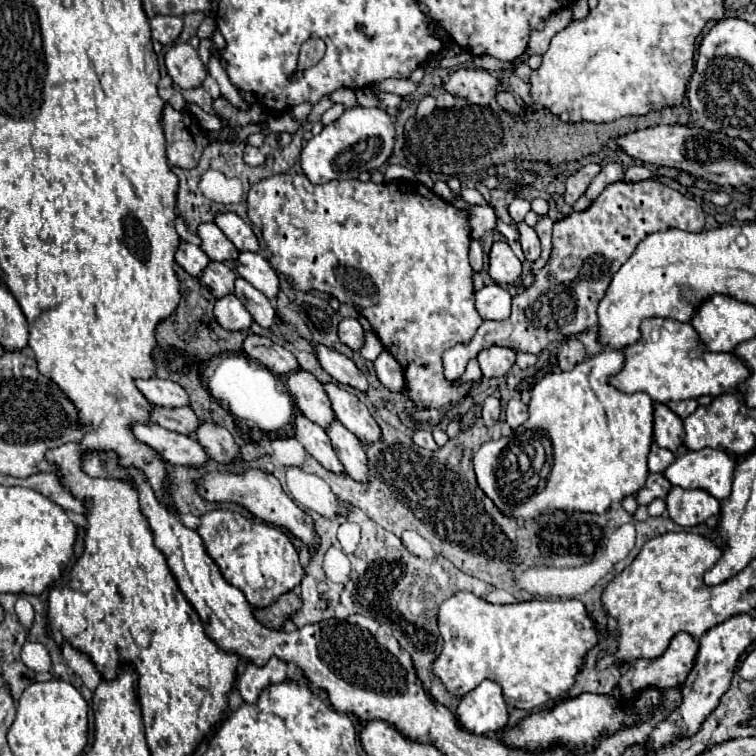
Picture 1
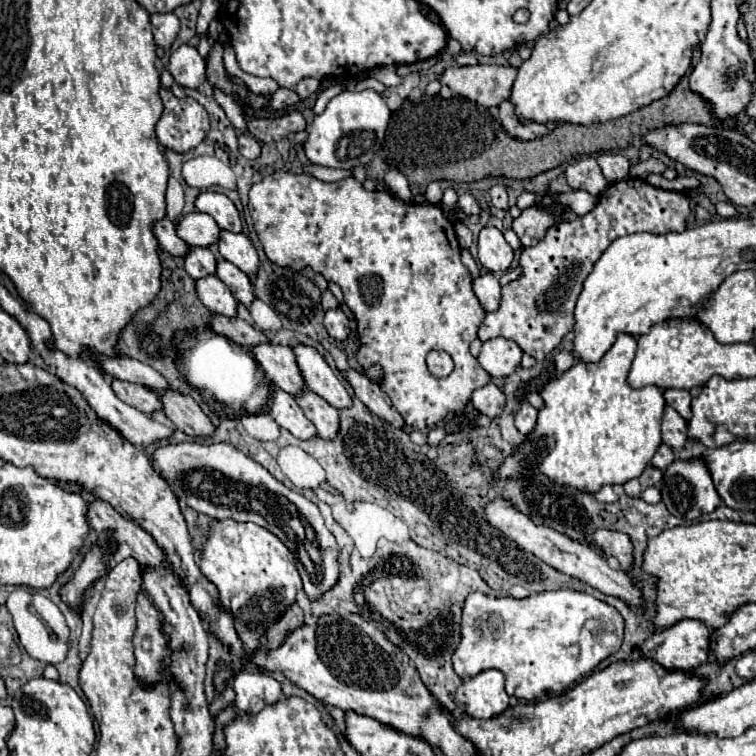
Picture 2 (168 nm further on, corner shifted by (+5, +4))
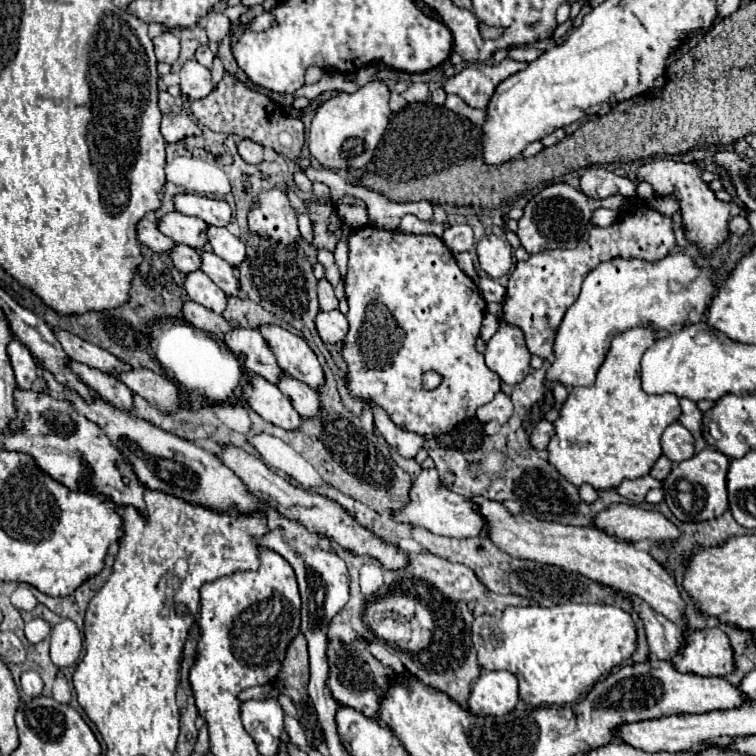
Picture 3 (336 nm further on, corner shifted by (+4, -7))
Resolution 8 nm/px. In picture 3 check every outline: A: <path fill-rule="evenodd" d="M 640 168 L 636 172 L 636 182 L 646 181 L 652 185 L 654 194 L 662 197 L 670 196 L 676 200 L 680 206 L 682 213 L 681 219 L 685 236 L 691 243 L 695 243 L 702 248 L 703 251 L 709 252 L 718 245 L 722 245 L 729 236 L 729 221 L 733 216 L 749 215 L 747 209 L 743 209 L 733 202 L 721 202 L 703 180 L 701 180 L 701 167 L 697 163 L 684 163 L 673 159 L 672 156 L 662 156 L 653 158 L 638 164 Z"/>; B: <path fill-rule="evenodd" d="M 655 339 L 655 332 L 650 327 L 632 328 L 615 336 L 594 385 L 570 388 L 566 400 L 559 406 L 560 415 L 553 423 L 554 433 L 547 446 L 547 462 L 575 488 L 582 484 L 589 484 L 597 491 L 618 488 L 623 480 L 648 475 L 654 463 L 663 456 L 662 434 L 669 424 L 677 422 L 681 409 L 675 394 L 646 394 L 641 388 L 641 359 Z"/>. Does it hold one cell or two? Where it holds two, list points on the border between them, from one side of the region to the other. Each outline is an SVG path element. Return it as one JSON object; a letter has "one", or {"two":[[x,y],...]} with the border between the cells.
{"A":"one","B":"one"}

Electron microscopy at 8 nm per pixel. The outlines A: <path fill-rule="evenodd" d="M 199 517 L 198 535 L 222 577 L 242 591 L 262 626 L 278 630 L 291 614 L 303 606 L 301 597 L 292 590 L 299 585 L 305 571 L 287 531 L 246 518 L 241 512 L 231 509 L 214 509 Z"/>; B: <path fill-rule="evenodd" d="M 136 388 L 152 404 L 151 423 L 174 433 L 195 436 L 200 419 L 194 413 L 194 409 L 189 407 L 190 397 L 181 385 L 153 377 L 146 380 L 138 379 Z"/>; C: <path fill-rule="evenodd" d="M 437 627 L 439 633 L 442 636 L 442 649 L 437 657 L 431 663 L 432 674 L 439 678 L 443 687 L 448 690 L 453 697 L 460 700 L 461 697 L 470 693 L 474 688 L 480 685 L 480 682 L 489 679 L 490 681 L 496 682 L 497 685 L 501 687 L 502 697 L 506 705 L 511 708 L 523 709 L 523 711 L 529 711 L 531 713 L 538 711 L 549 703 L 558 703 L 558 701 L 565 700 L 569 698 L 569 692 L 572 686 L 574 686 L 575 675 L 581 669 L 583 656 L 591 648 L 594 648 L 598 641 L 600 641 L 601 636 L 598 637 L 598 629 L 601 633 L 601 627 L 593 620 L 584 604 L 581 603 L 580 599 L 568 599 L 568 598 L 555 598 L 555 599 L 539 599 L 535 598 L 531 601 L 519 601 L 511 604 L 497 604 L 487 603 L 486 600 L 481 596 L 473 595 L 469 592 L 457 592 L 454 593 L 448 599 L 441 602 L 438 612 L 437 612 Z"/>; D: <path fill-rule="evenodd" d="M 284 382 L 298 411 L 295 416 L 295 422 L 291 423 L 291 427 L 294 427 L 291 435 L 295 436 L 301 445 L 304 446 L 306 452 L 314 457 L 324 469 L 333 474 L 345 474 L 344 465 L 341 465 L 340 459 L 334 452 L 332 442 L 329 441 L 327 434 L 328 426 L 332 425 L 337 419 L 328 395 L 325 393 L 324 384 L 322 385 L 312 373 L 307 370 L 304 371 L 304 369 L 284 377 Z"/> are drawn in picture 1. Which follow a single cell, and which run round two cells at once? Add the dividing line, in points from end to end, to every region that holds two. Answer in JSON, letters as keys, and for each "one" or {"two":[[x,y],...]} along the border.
{"A":{"two":[[291,591],[288,590],[280,594],[266,606],[253,608]]},"B":{"two":[[152,405],[156,404],[166,408],[188,406]]},"C":"one","D":{"two":[[298,413],[303,414],[326,430]]}}

